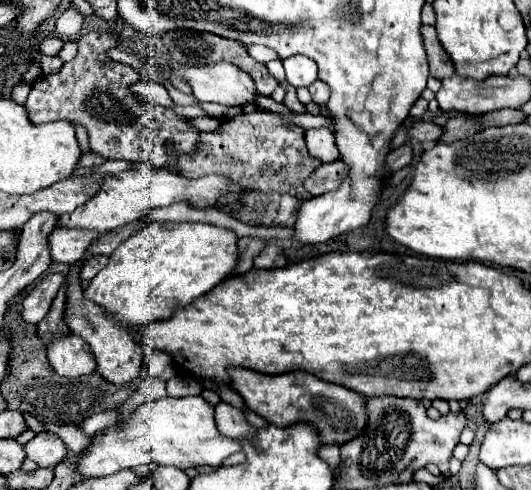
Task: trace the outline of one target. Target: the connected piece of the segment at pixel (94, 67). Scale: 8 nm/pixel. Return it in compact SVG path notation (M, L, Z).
M90 32L80 36L76 58L62 66L56 74L42 74L30 88L24 108L34 124L66 120L86 128L90 150L102 158L122 158L140 160L156 168L166 166L170 156L166 152L166 142L172 142L176 154L192 152L198 144L198 130L192 128L174 110L164 108L142 108L130 92L130 84L138 82L140 76L132 66L114 62L106 58L108 46L116 44L114 34Z

